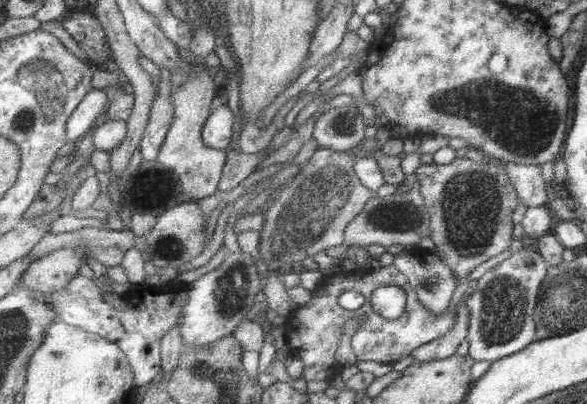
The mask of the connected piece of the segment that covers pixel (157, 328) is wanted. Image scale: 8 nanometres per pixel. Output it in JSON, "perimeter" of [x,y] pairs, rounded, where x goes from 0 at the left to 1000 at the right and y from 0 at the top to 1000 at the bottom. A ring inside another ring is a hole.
{"perimeter":[[[141,676],[119,693],[116,713],[95,718],[85,728],[89,765],[112,800],[170,827],[181,842],[198,847],[220,884],[230,923],[232,955],[244,958],[256,948],[278,913],[276,842],[303,802],[312,780],[317,728],[322,728],[320,700],[293,693],[276,705],[256,700],[228,703],[215,725],[204,730],[215,745],[215,760],[196,765],[181,750],[177,720],[155,688]]]}

